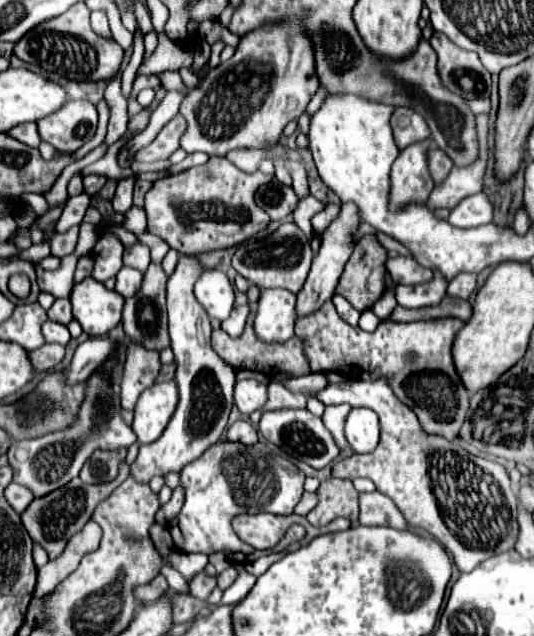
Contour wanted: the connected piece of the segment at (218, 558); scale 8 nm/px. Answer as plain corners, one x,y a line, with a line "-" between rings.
221,552
210,554
209,562
211,564
216,564
216,575
231,566
231,562
227,559
226,555

